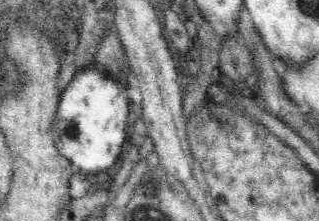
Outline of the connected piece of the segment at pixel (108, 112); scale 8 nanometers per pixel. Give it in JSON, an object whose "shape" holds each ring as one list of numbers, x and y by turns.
{"shape":[[89,66,75,73,72,81,60,94,54,128,57,133,58,151,70,160,84,177,107,170,117,161,128,130,129,98,125,81,112,80,113,75]]}

